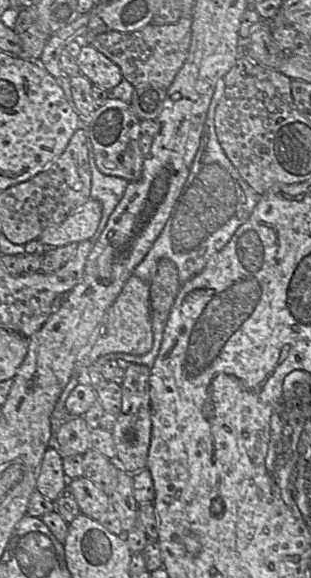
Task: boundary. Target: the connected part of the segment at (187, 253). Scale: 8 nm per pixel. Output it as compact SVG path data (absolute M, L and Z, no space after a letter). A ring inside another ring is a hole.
M221 79L216 84L200 145L183 191L162 232L144 260L134 270L134 275L146 283L152 279L157 261L161 258L168 258L175 264L180 284L199 274L209 259L219 252L236 230L248 220L261 197L241 177L217 138L213 120L224 88L225 84Z

